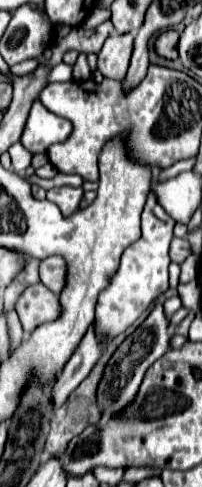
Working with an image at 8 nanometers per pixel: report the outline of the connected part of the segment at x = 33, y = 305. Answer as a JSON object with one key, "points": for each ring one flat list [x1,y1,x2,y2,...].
{"points":[[42,283,30,285,16,303,16,313,24,331,34,331,38,325,56,321,62,315,62,305,56,293,48,291]]}

